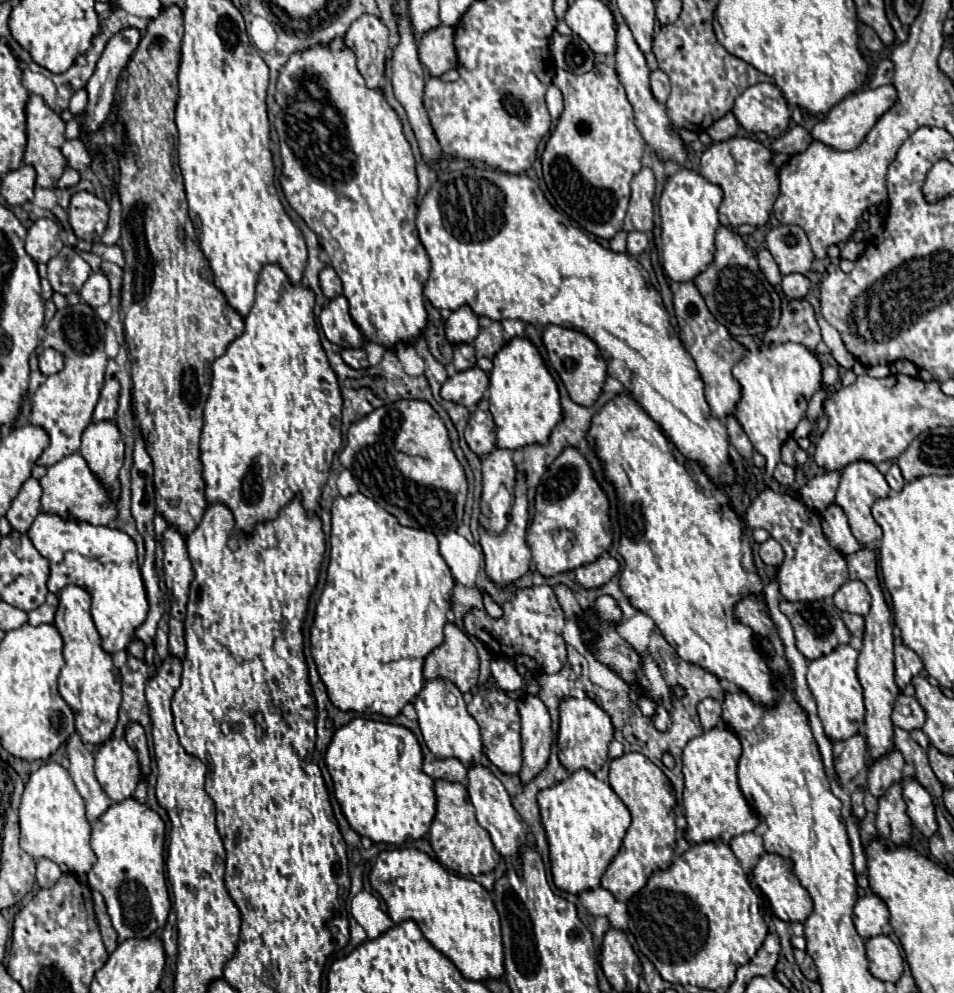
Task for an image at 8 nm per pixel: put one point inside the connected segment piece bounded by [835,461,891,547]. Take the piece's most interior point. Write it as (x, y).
(861, 483)

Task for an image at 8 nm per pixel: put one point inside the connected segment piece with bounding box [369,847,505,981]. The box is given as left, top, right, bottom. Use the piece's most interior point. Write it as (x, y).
(456, 915)

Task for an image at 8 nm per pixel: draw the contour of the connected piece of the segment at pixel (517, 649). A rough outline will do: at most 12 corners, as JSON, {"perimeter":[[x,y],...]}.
{"perimeter":[[549,585],[517,589],[499,619],[469,609],[465,631],[495,657],[543,673],[567,661],[565,613]]}

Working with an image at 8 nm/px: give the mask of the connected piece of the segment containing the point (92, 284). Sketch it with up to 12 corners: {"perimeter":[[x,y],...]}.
{"perimeter":[[91,273],[81,297],[91,307],[109,303],[109,279]]}

